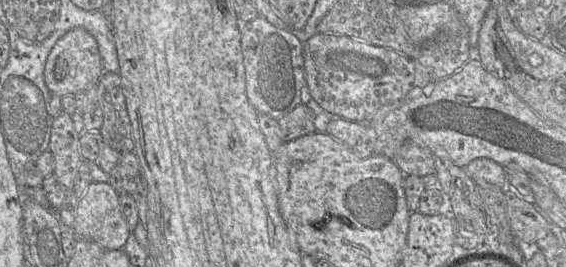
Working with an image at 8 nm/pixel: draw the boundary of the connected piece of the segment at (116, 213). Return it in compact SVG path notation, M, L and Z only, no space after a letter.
M91 182L78 201L74 233L79 239L86 239L100 245L105 250L121 250L131 234L119 204L119 195L110 183Z

